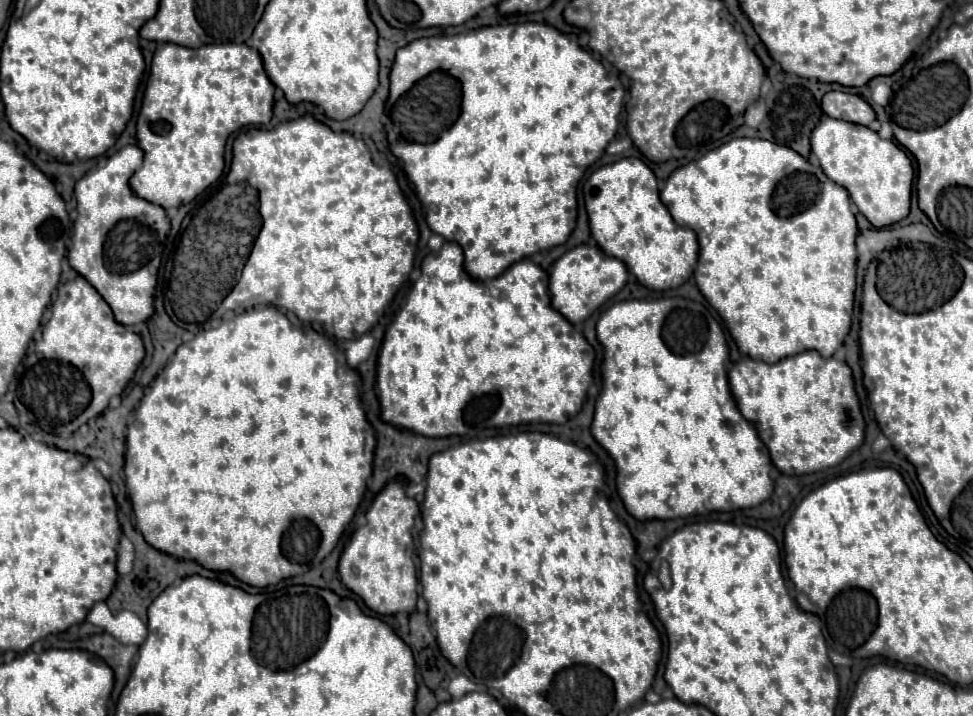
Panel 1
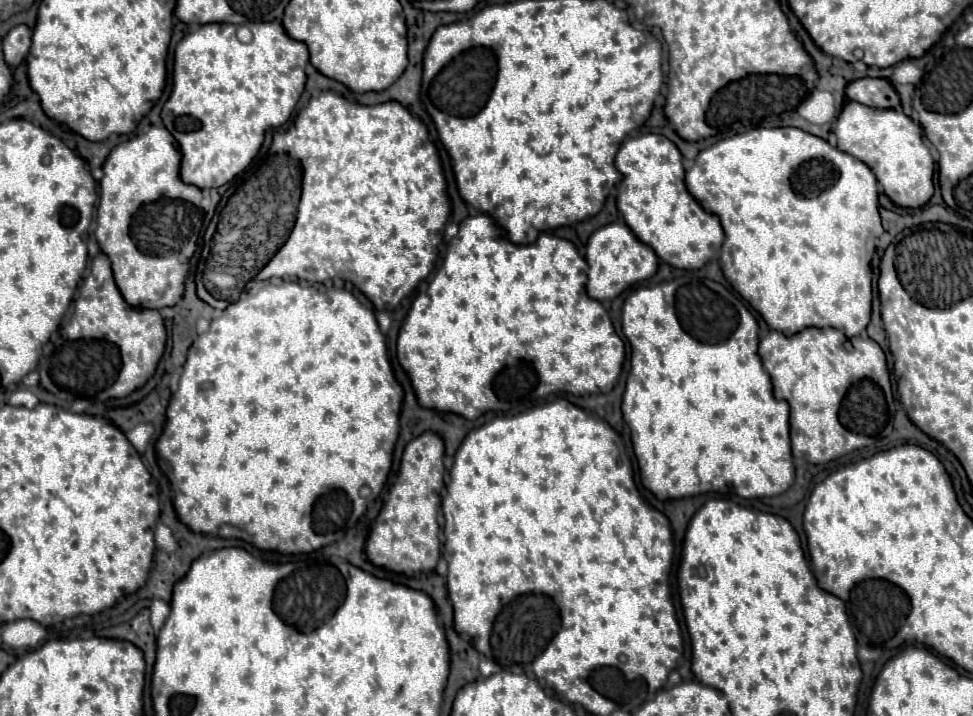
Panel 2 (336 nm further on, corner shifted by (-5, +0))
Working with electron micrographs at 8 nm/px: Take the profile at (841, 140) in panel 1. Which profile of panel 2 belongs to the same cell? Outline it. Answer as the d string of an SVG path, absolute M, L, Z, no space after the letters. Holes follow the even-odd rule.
M848 101L834 125L834 135L842 153L868 165L894 205L916 209L930 201L934 193L934 159L922 141L922 129L910 117L894 109L872 109Z

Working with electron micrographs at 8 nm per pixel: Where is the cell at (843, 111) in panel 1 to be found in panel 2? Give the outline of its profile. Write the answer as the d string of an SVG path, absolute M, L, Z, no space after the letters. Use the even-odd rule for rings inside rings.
M856 79L846 87L846 97L850 101L878 107L878 109L898 109L900 99L886 79Z

